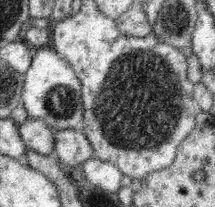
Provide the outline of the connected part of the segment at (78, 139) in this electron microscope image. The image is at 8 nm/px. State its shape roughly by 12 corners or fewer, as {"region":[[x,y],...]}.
{"region":[[82,130],[55,131],[54,153],[64,167],[94,157]]}

